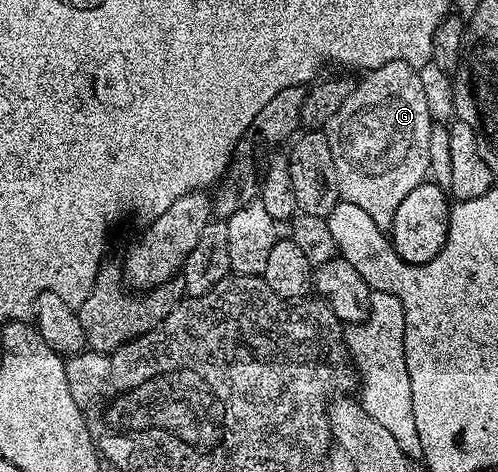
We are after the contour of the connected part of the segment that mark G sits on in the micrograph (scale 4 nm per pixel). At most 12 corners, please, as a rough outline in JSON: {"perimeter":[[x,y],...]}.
{"perimeter":[[369,70],[324,127],[339,198],[384,231],[427,180],[430,97]]}

